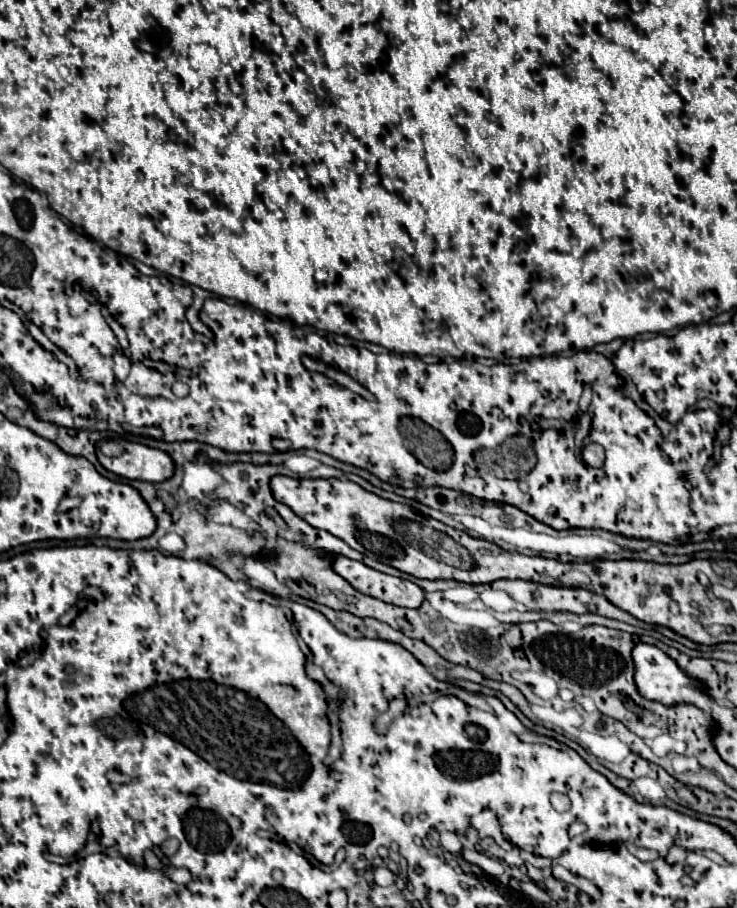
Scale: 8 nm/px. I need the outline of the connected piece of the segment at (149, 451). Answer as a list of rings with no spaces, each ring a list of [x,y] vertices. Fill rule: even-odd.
[[[123,442],[125,452],[121,456],[109,457],[97,453],[100,464],[108,471],[129,480],[159,483],[171,478],[175,464],[166,453],[135,442]]]

